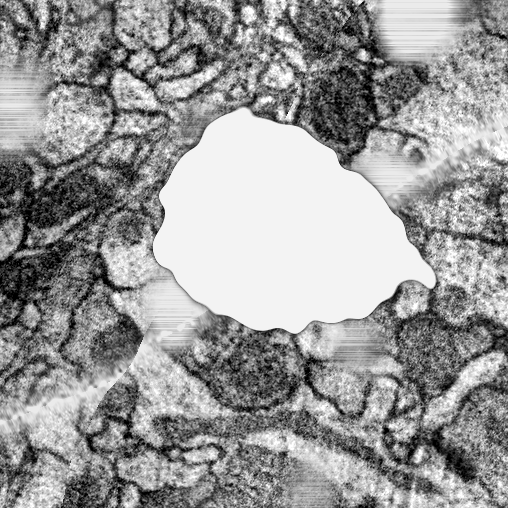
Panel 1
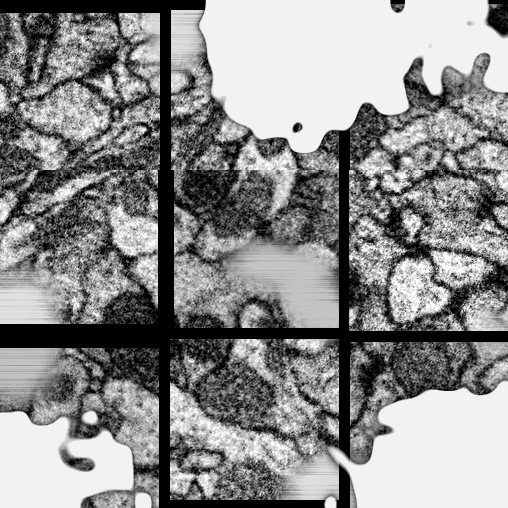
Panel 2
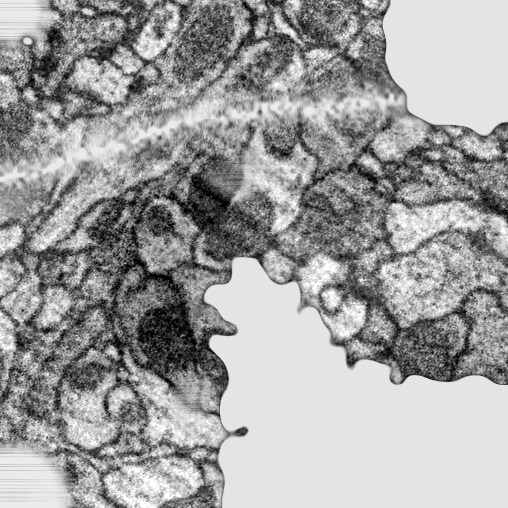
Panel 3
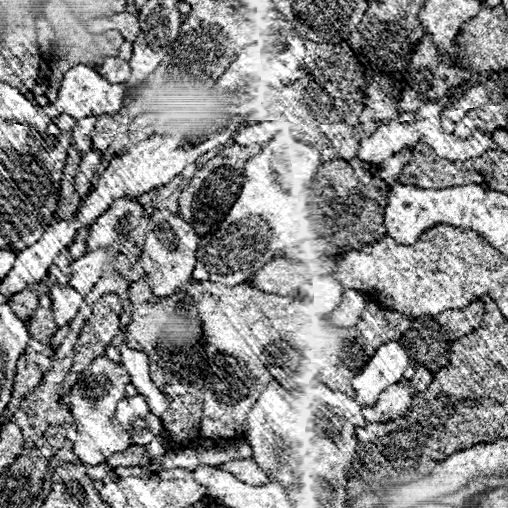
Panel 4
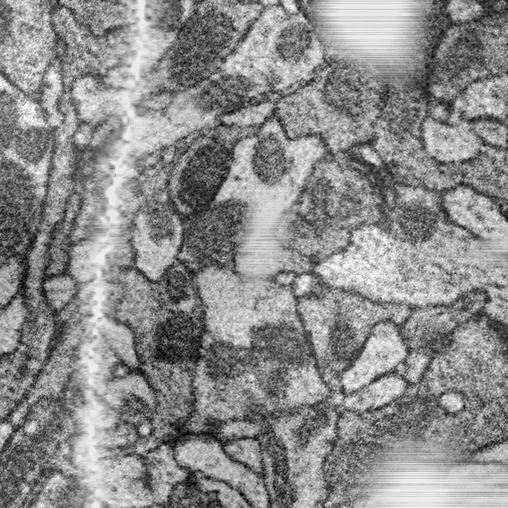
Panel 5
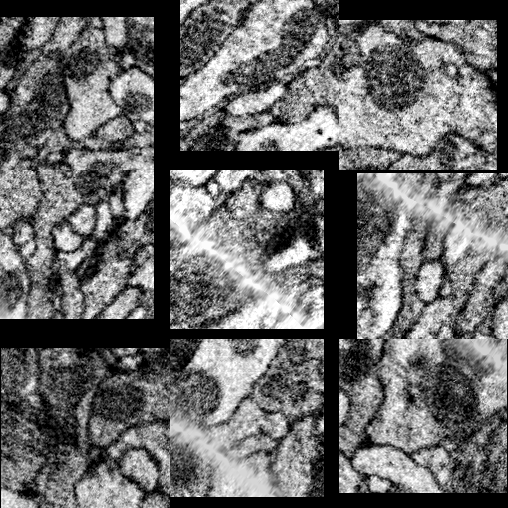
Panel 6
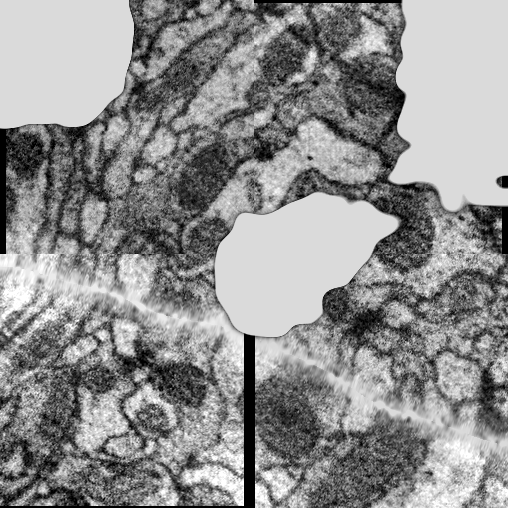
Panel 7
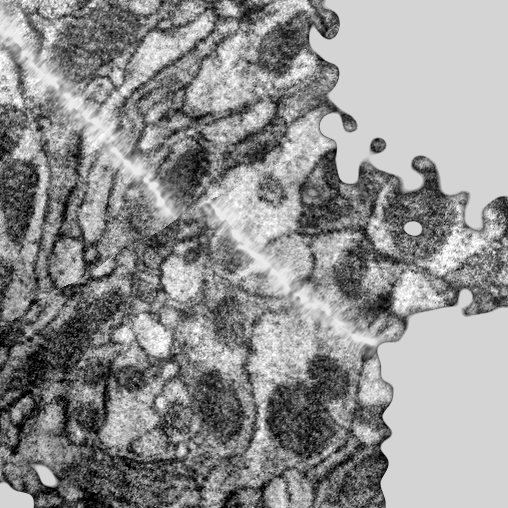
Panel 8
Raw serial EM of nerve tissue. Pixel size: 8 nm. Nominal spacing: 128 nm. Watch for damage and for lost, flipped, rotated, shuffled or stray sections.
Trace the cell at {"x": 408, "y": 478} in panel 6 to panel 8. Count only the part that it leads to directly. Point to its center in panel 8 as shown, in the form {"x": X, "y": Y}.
{"x": 275, "y": 497}

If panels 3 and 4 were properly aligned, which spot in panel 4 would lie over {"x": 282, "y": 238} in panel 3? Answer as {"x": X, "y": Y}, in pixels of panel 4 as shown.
{"x": 288, "y": 249}

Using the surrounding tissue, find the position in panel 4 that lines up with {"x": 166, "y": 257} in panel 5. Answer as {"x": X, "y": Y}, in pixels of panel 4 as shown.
{"x": 180, "y": 277}

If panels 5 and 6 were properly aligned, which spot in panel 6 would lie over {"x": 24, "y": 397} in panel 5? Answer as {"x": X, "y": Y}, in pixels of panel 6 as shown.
{"x": 17, "y": 71}

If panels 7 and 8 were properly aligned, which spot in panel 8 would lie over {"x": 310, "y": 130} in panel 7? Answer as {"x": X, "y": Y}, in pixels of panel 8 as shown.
{"x": 303, "y": 131}

